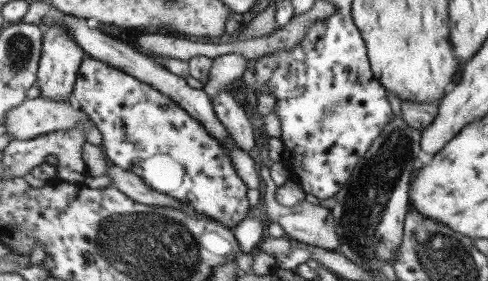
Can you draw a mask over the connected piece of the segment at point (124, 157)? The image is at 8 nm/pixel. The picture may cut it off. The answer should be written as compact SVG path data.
M86 56L83 65L80 68L79 78L78 82L76 82L73 96L79 101L80 107L84 109L84 112L87 113L95 125L102 131L102 135L104 136L104 145L102 145L102 148L112 164L121 166L124 170L136 173L154 190L188 203L190 206L198 209L204 216L223 223L227 227L234 228L238 226L238 223L245 220L251 208L250 200L248 200L248 187L243 181L243 178L240 178L240 175L231 160L230 153L226 151L226 147L224 147L218 139L208 133L207 127L204 126L202 122L192 118L192 115L188 114L188 111L184 110L184 107L181 107L177 102L174 102L174 100L168 95L165 95L163 91L156 90L156 87L144 83L143 80L135 78L134 75L127 74L126 71L119 70L118 67L114 67L109 63L102 62L91 56Z

